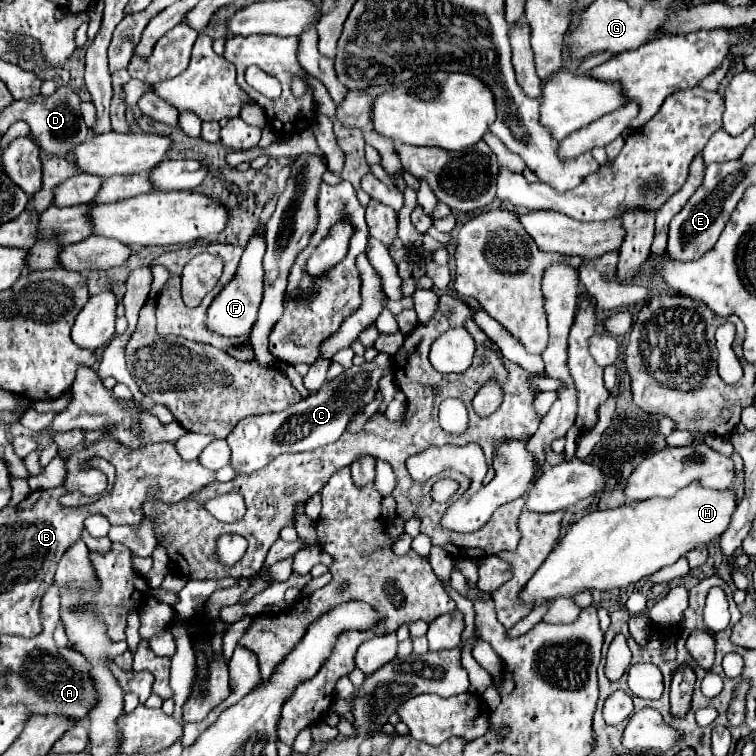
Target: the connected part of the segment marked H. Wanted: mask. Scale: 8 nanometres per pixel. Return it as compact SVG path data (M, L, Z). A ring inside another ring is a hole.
M692 482L672 498L650 498L612 510L590 512L570 526L566 536L520 590L520 604L550 604L586 590L614 590L634 584L674 564L700 544L720 538L728 530L734 510L736 498L730 490L716 492Z

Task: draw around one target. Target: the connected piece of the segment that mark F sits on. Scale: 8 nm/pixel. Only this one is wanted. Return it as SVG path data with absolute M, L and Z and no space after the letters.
M264 234L252 236L248 246L244 248L240 266L234 274L234 278L222 288L222 292L214 298L214 302L208 308L208 328L216 334L224 336L242 336L250 334L250 328L254 326L258 306L262 302L262 282L264 282L264 270L262 270L262 256L264 256L266 244L264 244Z

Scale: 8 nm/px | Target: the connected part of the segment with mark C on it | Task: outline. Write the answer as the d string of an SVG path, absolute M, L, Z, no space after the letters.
M378 354L372 362L350 366L334 380L326 380L320 390L312 392L308 398L286 408L284 412L260 414L240 420L226 436L232 452L232 466L240 474L250 474L284 452L306 452L336 442L344 434L352 414L362 404L370 404L376 398L378 380L388 372L392 372L392 358L388 354Z

